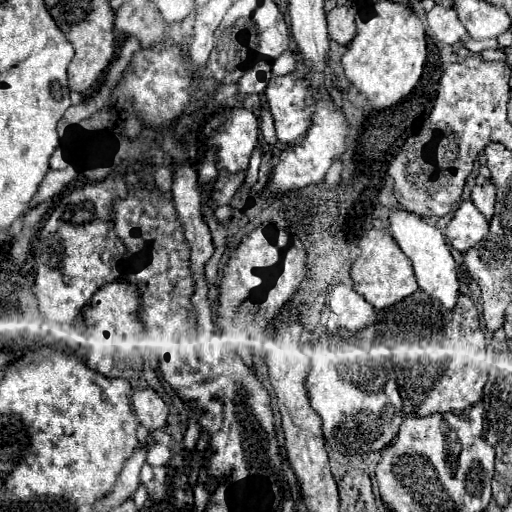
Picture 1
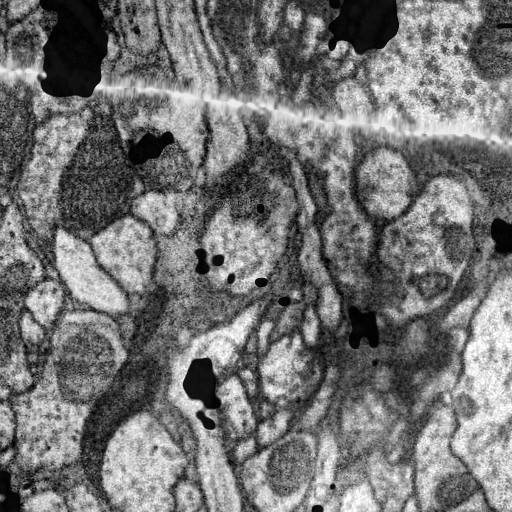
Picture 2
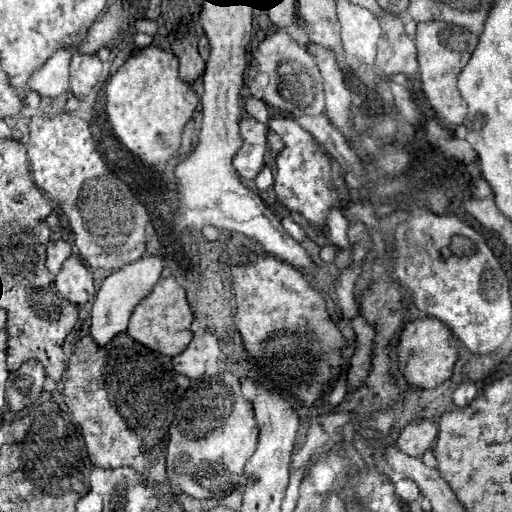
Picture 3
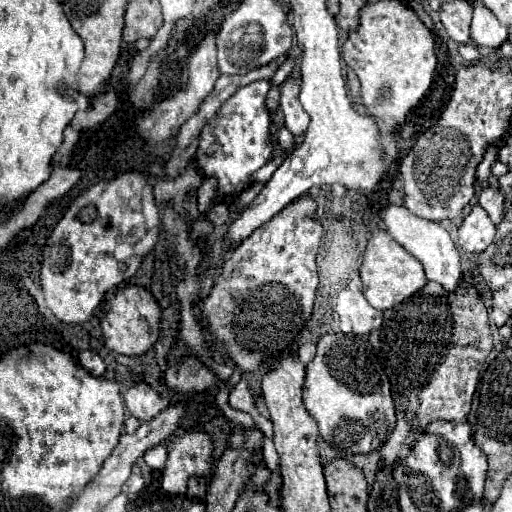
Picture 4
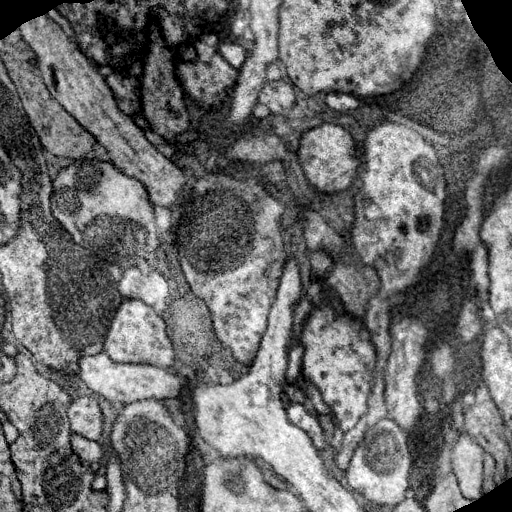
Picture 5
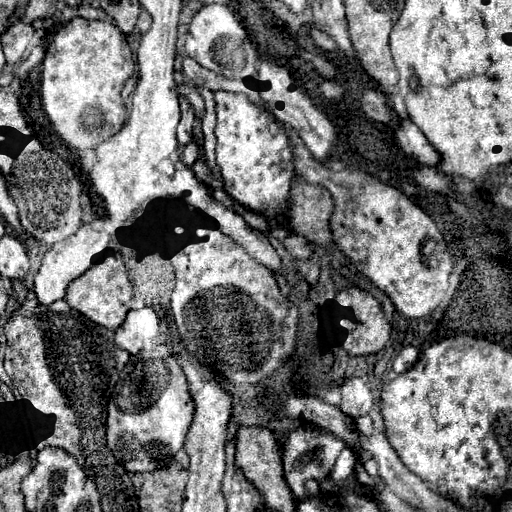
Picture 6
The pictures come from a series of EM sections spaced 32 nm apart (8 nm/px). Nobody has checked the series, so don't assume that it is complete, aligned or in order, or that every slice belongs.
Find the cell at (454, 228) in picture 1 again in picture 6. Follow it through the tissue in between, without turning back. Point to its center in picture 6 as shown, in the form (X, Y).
(11, 258)

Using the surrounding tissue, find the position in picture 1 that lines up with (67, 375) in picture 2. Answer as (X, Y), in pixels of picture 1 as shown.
(452, 153)

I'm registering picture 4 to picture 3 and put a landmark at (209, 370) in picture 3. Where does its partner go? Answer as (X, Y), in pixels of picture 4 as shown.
(346, 326)

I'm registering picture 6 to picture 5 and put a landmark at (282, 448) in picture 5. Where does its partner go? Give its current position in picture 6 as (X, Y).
(151, 115)

